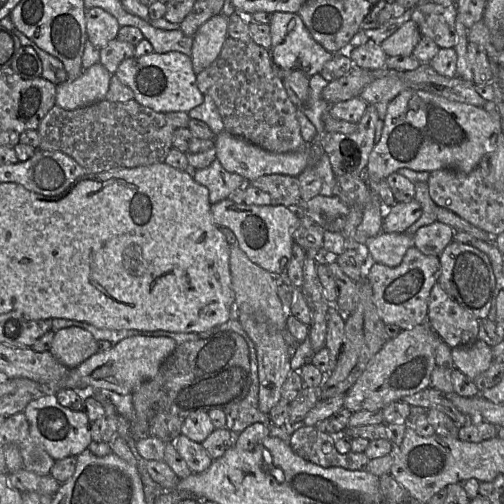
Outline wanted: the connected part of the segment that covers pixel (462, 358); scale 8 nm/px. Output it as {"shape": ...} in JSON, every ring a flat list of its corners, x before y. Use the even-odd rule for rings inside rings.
{"shape":[[477,339,472,344,452,348,451,357,454,367,470,380,474,380,491,365,492,347,485,341]]}

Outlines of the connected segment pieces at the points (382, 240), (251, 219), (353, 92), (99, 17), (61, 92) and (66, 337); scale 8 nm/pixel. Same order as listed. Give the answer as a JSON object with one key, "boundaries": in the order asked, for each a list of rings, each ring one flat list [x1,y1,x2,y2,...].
{"boundaries":[[[385,233,366,243,372,259,389,267,400,265,407,250,414,247,414,236,407,233]],[[227,198,211,205,213,221,218,227,227,227,235,234,240,249,255,264,273,275,286,274,294,244,293,234,299,215,294,208,283,205,247,205]],[[354,66,347,74,333,80,322,91,322,97,330,105,359,97,363,89,376,79,370,70]],[[99,7,86,10,85,25,88,40,98,49,116,39,120,29,116,18]],[[97,63,84,70,74,79,56,86,56,105,66,110,85,107,105,99,110,85,111,73]],[[80,327,63,328,54,333,51,354,69,369,97,353,97,340]]]}

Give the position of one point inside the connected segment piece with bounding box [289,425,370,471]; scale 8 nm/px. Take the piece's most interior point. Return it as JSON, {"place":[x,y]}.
{"place":[317,447]}

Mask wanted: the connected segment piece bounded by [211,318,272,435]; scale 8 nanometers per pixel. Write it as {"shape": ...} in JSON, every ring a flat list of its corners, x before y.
{"shape":[[231,318,224,324,211,329,212,334,224,330,232,330,243,337,249,349,251,368,251,386,247,396,223,410,226,416,225,427,236,435,254,423,263,423,264,425,270,426,272,424,270,415,261,412,258,407,259,377,257,354,254,344,236,318]]}

